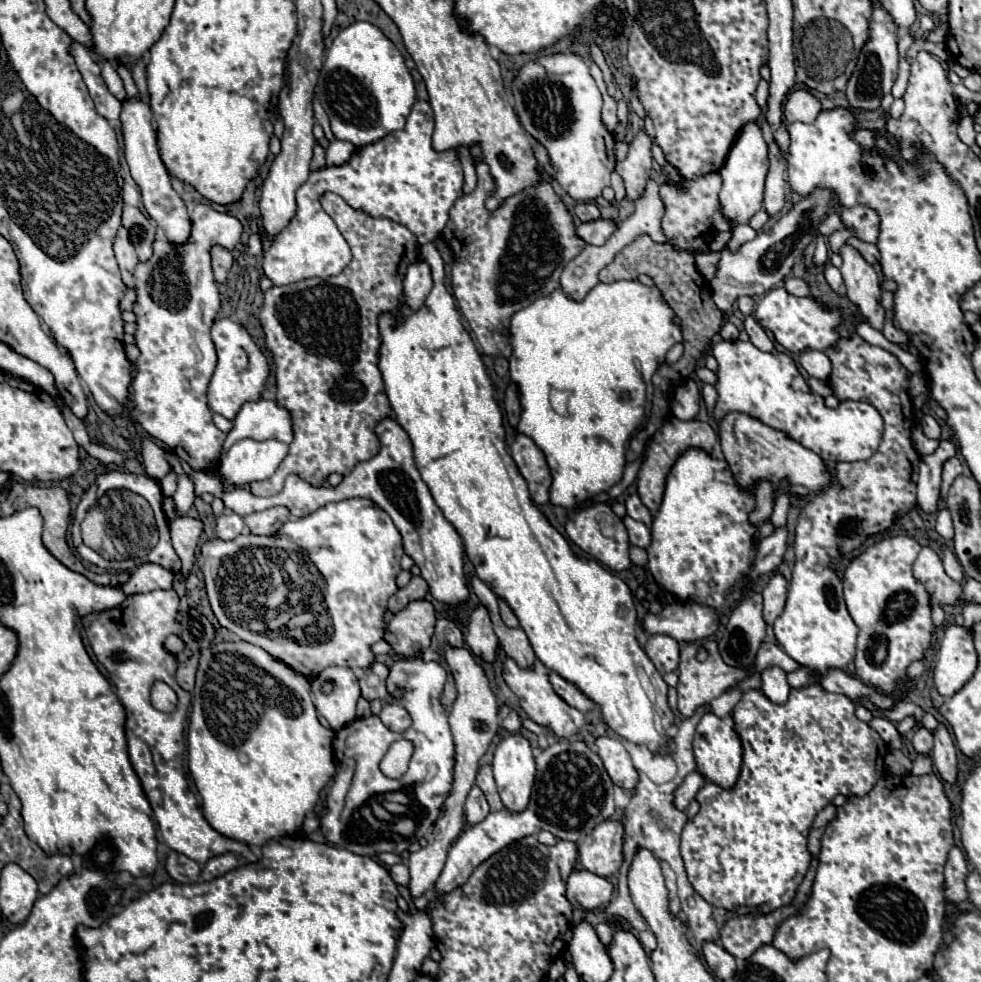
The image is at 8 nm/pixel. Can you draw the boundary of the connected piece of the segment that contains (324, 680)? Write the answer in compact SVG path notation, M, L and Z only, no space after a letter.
M331 666L311 680L311 690L317 710L337 732L355 720L357 700L361 696L359 680L351 668Z

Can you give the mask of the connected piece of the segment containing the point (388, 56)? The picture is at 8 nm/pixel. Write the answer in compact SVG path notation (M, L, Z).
M355 22L343 28L329 46L317 82L317 98L331 120L335 138L363 148L405 126L415 104L415 84L393 42L377 26Z

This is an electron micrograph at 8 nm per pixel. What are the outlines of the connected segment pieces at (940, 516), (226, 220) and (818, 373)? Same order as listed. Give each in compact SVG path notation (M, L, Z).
M941 508L937 512L937 532L939 536L943 536L945 540L951 540L953 538L953 524L951 524L951 516L947 512L947 508Z
M197 204L191 210L191 234L183 244L169 242L167 238L159 238L153 242L153 256L145 262L139 262L135 276L137 302L133 304L133 314L137 316L137 332L135 344L141 350L135 362L135 378L131 382L133 388L133 410L129 418L139 422L153 438L161 440L171 452L175 452L181 460L185 460L193 470L213 470L217 466L219 450L225 440L225 432L221 432L213 424L213 412L207 406L207 386L213 376L217 356L215 346L209 336L209 330L219 312L219 290L211 270L211 248L221 246L225 250L233 250L241 238L243 226L237 218L229 214L221 214L211 206Z
M805 350L799 354L799 364L807 370L809 376L815 376L819 380L827 380L831 374L831 362L825 352L821 350Z

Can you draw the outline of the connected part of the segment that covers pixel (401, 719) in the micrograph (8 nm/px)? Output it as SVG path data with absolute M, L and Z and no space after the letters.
M393 700L383 704L383 710L381 710L379 718L393 732L403 732L411 724L411 718L409 718L407 710L403 706L399 706L397 702L393 702Z

